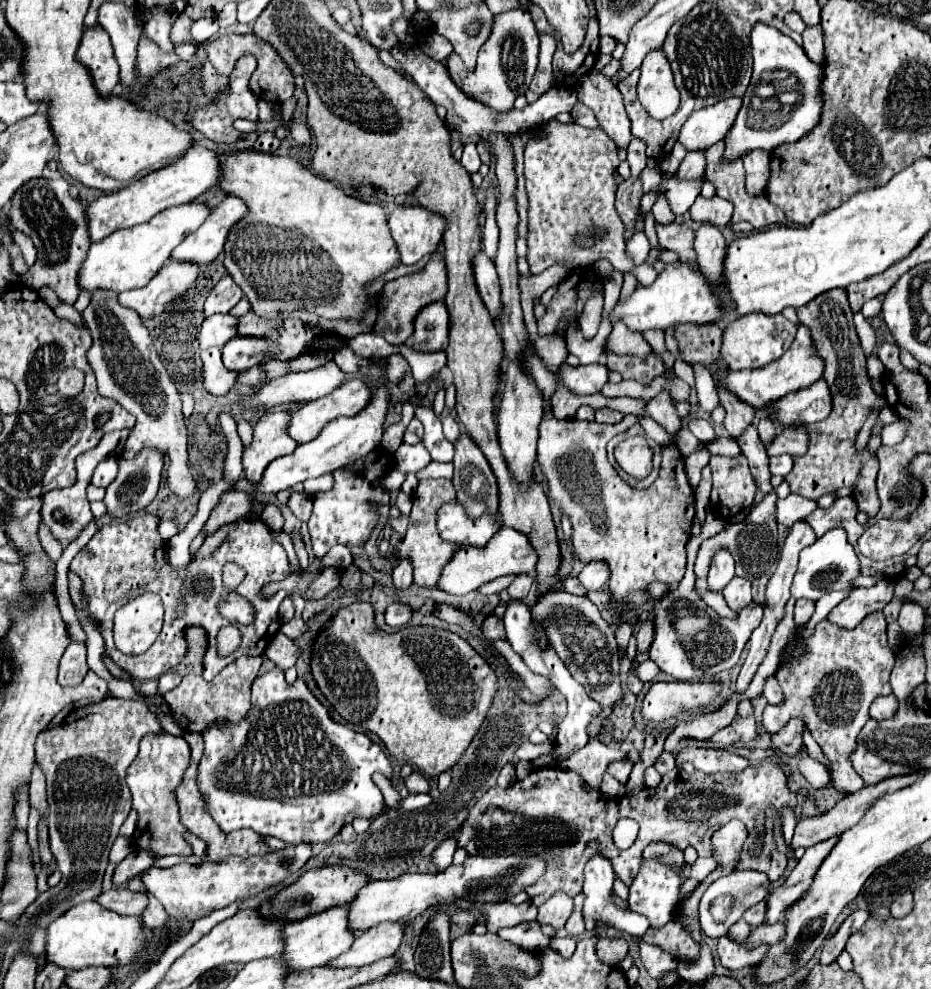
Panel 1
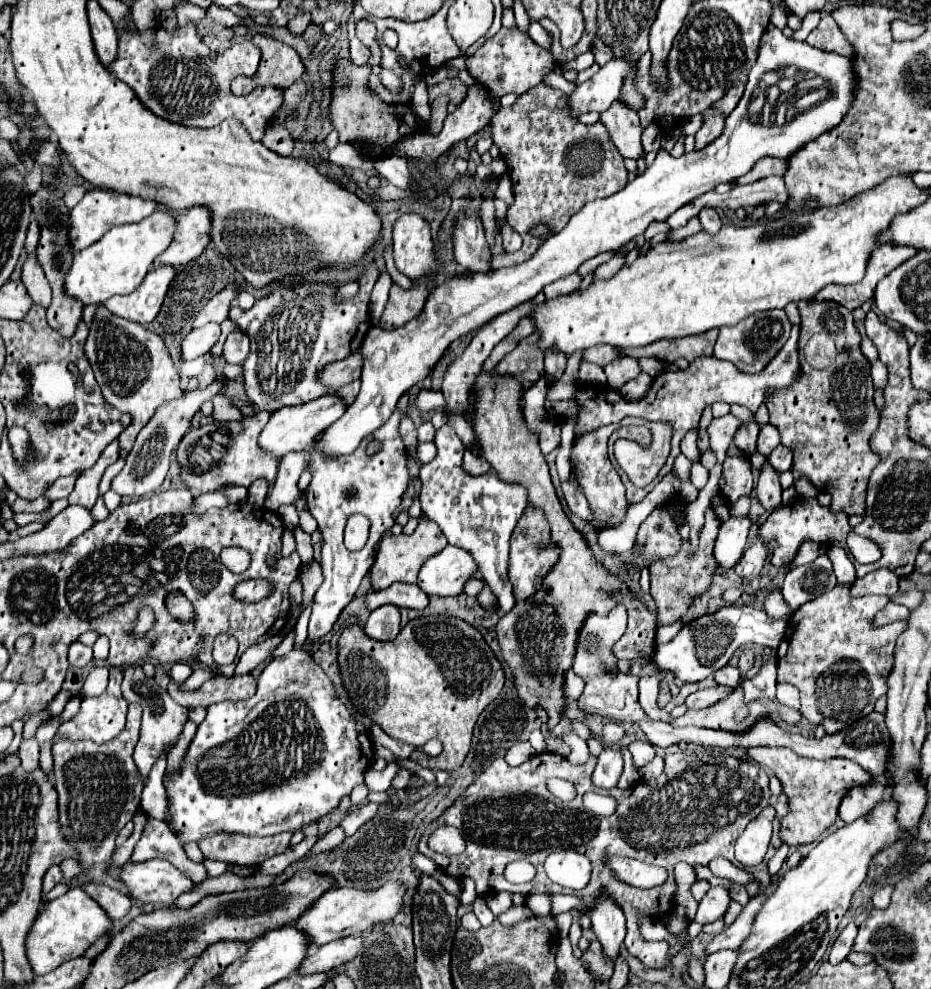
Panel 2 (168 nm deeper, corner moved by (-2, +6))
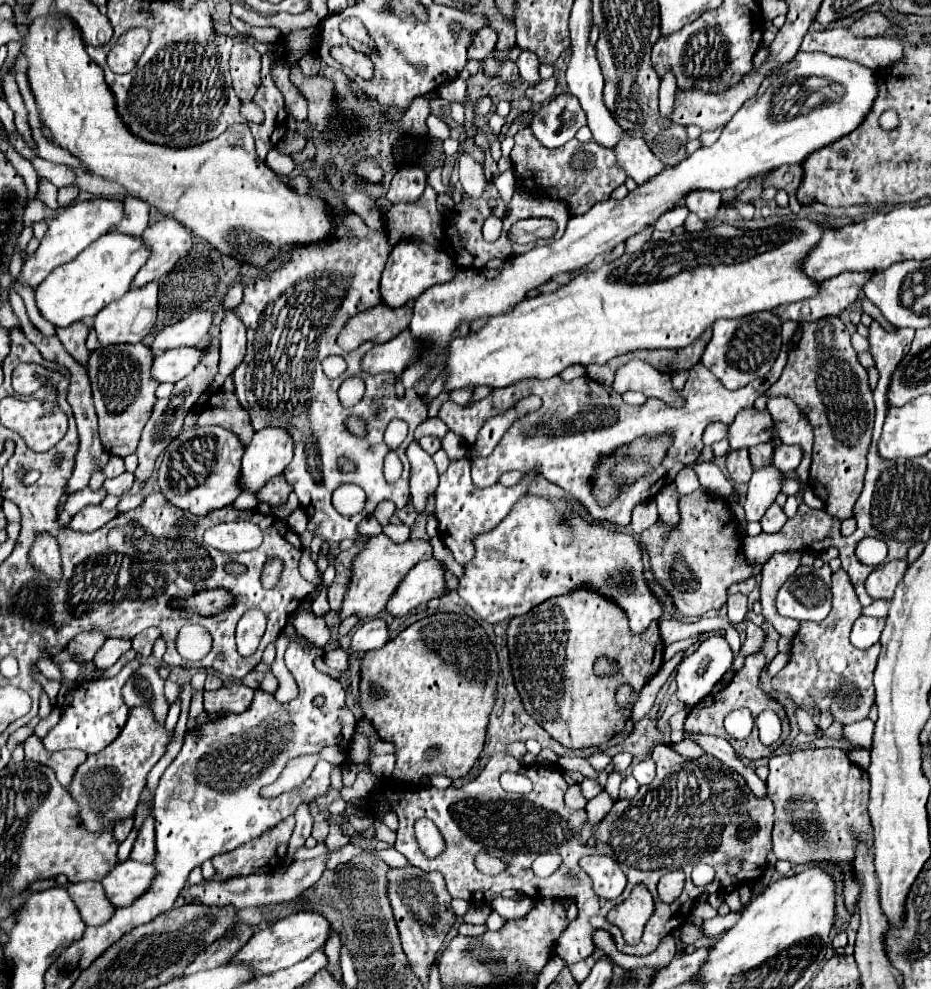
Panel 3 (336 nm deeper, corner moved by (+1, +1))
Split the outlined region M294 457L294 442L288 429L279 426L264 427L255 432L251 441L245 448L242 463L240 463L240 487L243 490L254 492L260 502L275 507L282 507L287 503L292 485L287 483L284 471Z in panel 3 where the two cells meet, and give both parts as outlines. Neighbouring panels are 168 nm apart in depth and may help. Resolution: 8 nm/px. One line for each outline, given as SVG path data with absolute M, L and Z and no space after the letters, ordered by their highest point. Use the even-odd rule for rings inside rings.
M264 427L255 432L240 463L240 487L259 491L269 479L282 476L294 457L294 442L288 429Z
M284 475L276 476L269 479L263 487L259 488L259 491L254 492L257 499L260 502L265 502L275 507L282 507L287 503L291 491L293 491L292 485L287 483Z

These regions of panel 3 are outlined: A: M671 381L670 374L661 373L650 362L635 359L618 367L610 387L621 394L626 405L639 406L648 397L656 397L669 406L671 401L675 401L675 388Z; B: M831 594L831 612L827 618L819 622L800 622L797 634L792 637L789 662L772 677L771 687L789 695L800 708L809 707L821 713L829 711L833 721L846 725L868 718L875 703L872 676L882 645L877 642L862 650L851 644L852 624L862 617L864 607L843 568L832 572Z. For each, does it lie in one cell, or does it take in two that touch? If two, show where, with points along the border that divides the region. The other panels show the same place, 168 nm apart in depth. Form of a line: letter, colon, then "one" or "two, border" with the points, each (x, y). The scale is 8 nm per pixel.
A: two, border (621, 394), (625, 391), (635, 390), (642, 392), (647, 397)
B: one

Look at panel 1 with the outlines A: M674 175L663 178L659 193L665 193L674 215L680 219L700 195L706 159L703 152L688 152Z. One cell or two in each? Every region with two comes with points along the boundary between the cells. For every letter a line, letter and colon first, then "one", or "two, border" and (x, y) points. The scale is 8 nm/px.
A: two, border (674, 174), (678, 179), (697, 179), (702, 177)

